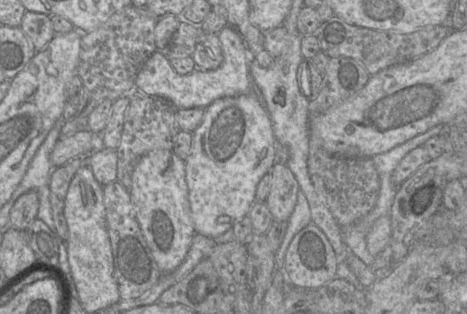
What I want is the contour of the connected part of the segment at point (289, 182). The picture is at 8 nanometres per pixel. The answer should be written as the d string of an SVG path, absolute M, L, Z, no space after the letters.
M275 163L266 204L273 220L288 222L297 203L299 183L286 164Z

